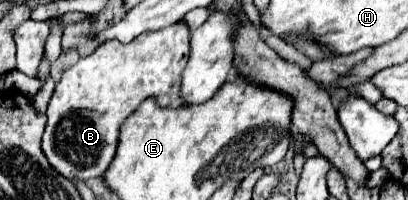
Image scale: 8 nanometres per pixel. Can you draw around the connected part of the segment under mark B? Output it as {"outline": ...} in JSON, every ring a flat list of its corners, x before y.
{"outline":[[174,23,160,31,142,33,128,45,118,41,106,41,90,57,84,57,70,69,66,69,60,83,54,89,54,95,46,111,48,121,42,137,42,153,46,155,48,163,70,181,88,181,92,177,100,177,114,159,120,125,126,121,130,113,134,113,134,109,144,99,152,97,160,107,174,107,178,103,180,79,188,63,188,55,190,29,184,23]]}

